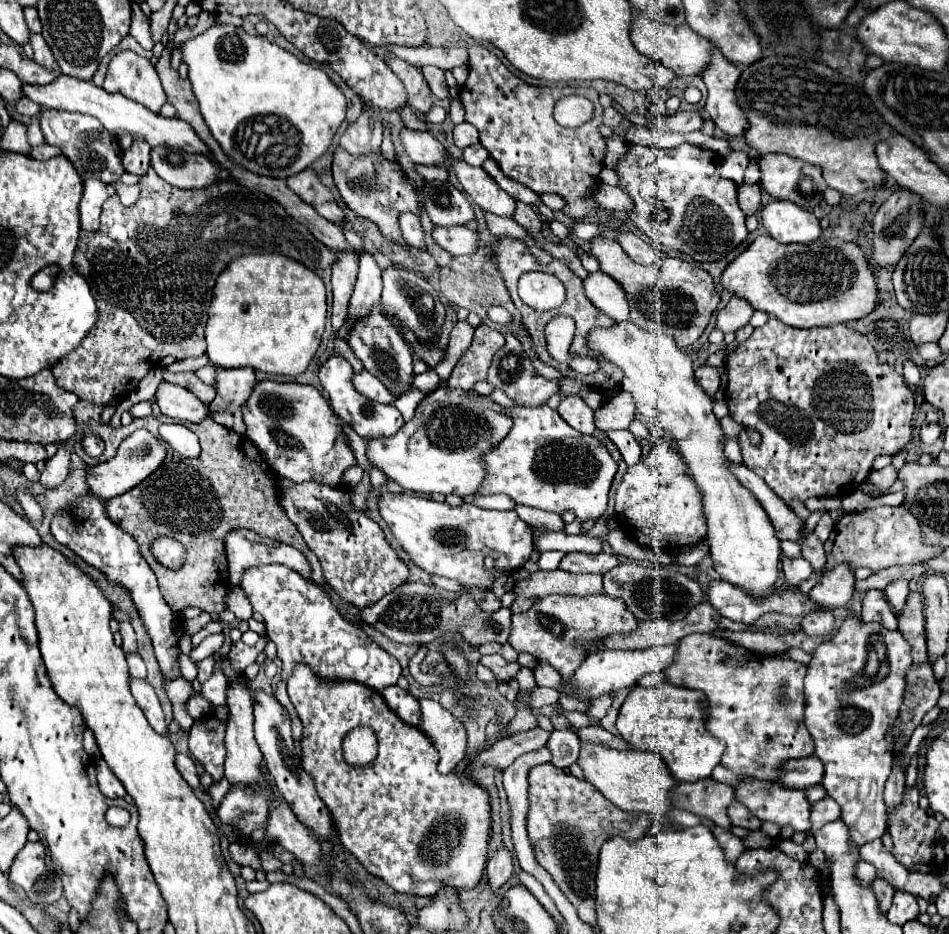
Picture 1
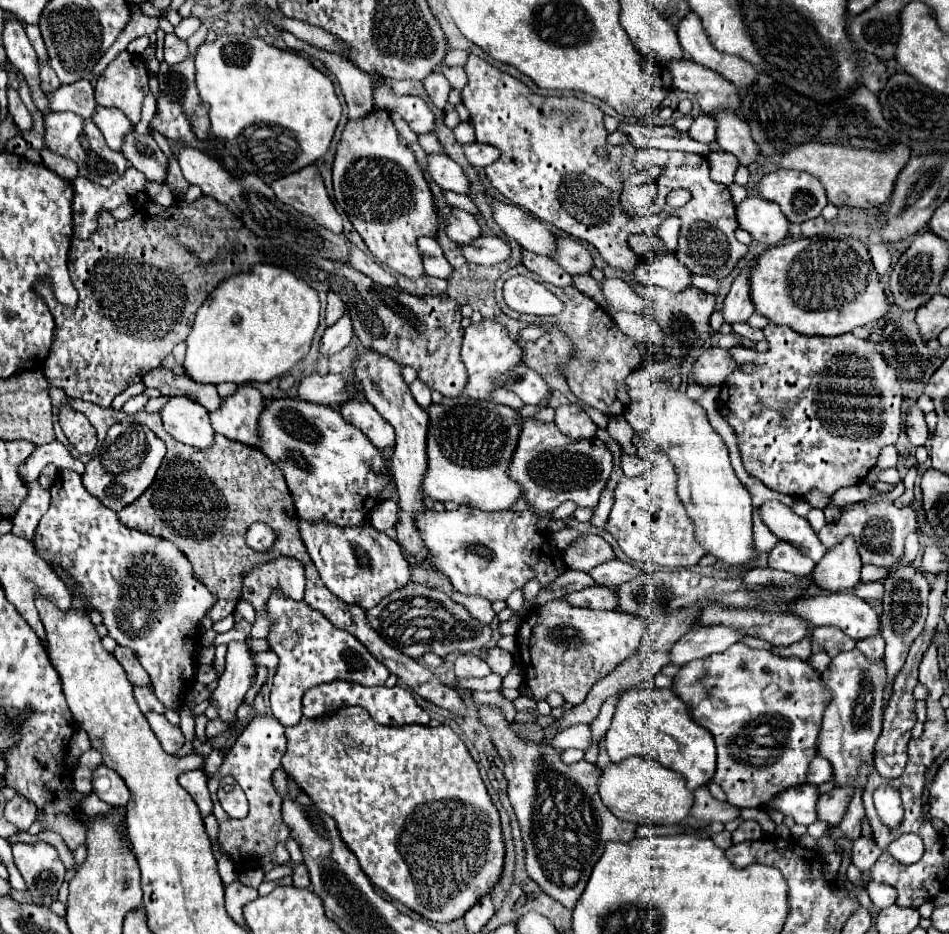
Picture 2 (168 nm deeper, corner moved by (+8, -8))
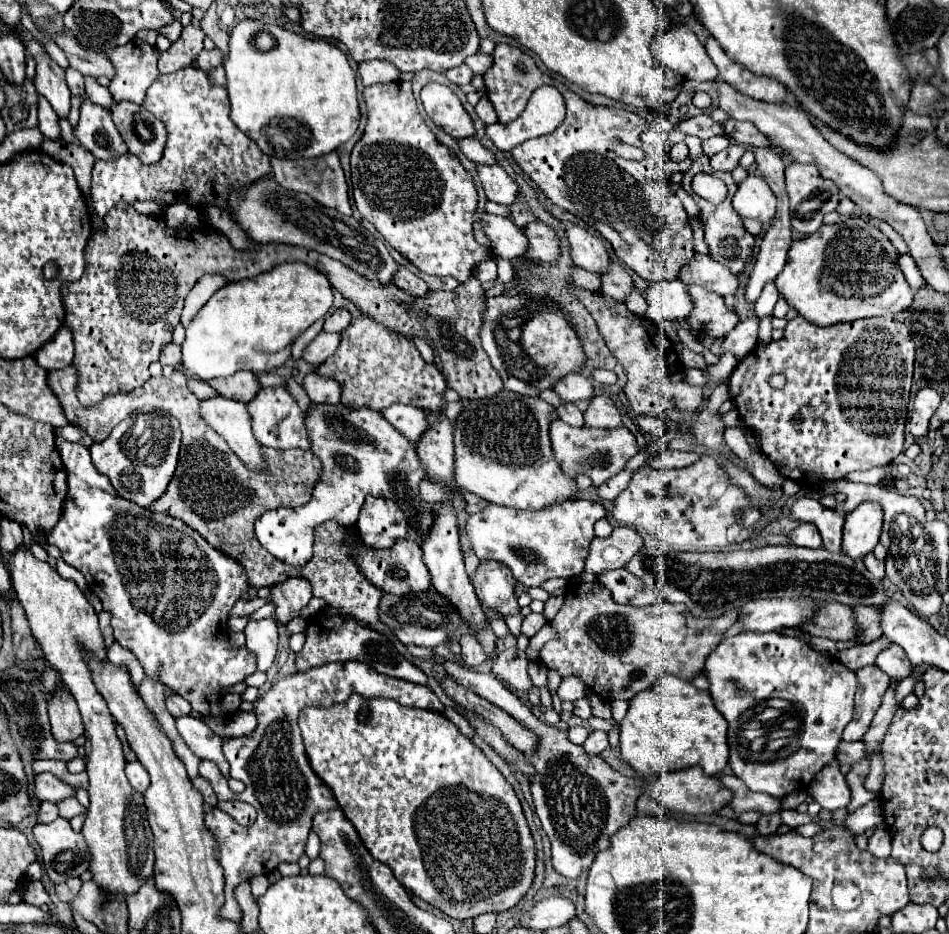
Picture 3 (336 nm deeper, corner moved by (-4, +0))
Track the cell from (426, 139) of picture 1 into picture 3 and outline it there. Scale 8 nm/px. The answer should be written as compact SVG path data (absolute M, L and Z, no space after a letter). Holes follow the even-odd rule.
M477 166L479 180L491 202L511 206L519 196L519 184L501 166Z

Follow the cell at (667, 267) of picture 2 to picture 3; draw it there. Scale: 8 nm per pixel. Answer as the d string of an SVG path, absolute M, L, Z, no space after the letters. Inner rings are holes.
M697 254L697 258L693 258L693 262L689 262L685 270L681 270L681 280L687 286L699 284L699 286L717 290L717 294L721 296L735 294L739 288L737 274L733 274L727 266L713 262L709 256L703 256L703 254Z

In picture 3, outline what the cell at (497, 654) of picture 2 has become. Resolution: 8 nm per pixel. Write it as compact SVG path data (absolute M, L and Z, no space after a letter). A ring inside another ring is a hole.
M507 648L503 654L499 654L493 660L493 668L491 672L501 678L505 684L513 686L515 690L529 694L529 690L533 688L533 682L527 674L527 656L525 652L521 652L519 648Z

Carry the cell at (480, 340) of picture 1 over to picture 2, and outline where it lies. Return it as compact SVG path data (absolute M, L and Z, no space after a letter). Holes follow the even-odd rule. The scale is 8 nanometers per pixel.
M483 320L479 324L471 324L465 330L461 360L467 368L467 384L463 388L463 396L483 400L495 388L493 386L495 374L501 374L501 372L509 370L509 366L515 366L517 362L521 362L521 348L517 346L517 342L507 334L507 330L499 322Z

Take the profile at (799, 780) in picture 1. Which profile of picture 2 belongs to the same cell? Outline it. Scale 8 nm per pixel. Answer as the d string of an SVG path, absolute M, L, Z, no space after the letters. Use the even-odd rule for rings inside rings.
M815 756L813 762L809 764L807 784L819 786L823 782L829 782L829 762L825 762L825 758L821 758L821 756Z

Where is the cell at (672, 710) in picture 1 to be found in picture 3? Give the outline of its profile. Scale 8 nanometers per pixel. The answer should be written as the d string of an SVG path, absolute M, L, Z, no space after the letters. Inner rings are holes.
M663 674L651 688L639 692L633 700L629 700L627 716L621 720L621 754L631 764L637 774L643 776L661 776L667 772L685 770L691 766L701 766L705 774L719 774L729 759L728 723L719 710L715 710L713 698L709 692L697 690L691 682L681 680L673 674Z

